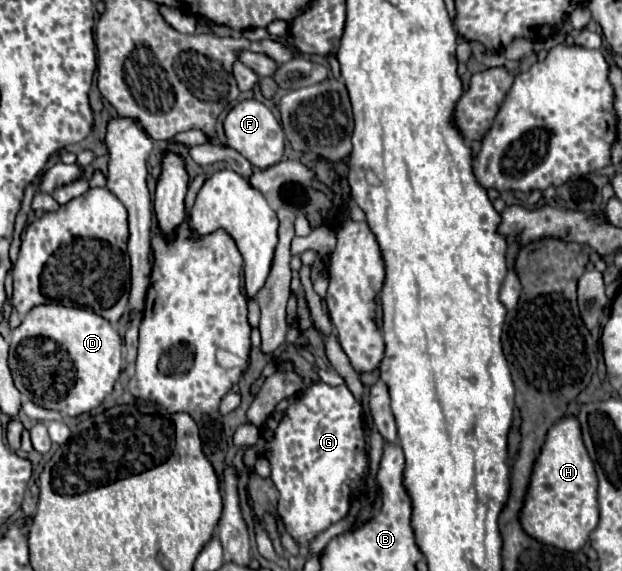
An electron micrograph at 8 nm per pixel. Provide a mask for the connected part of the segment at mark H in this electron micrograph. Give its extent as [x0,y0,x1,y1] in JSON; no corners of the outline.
[520,418,598,552]

